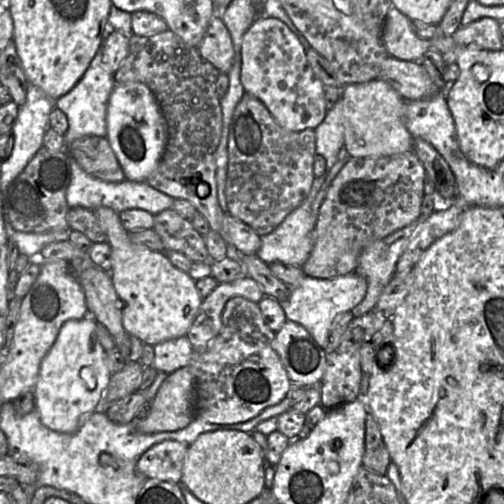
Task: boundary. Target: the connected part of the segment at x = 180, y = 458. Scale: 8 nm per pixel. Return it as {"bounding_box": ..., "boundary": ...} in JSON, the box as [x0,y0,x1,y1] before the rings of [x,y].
{"bounding_box":[137,440,189,484],"boundary":[[[166,440],[146,450],[137,461],[138,472],[147,478],[179,484],[189,444]]]}

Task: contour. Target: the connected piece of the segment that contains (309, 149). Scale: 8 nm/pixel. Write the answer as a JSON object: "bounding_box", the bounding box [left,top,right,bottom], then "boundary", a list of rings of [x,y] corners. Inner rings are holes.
{"bounding_box":[225,93,316,237],"boundary":[[[244,93],[236,105],[228,133],[228,166],[225,197],[228,212],[251,227],[260,237],[274,231],[308,196],[314,180],[316,155],[313,129],[292,132],[282,128],[265,105],[256,97]]]}

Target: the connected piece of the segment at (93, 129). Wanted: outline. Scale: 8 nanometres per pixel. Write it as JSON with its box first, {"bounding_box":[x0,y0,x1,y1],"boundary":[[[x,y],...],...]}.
{"bounding_box":[55,23,115,152],"boundary":[[[106,23],[100,46],[87,70],[69,92],[55,101],[56,107],[65,113],[68,120],[68,130],[64,133],[66,152],[68,152],[71,143],[77,138],[85,135],[95,135],[99,137],[106,137],[107,135],[107,104],[109,96],[115,86],[115,80],[113,73],[106,68],[102,61],[102,52],[106,38],[114,31],[113,27]]]}

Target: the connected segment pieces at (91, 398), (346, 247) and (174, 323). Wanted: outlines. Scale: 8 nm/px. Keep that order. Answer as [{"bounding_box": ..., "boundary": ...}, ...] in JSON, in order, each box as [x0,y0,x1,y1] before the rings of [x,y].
[{"bounding_box":[33,315,111,434],"boundary":[[[90,315],[79,320],[67,320],[60,328],[52,347],[44,356],[33,388],[35,410],[47,428],[72,434],[95,411],[111,377],[106,364],[106,350],[97,336],[97,321]]]},{"bounding_box":[301,151,426,279],"boundary":[[[408,151],[400,154],[383,157],[353,157],[348,160],[347,163],[341,168],[330,187],[327,190],[327,194],[319,208],[317,221],[314,228],[314,244],[312,251],[303,264],[301,269],[306,276],[319,279],[329,279],[338,276],[343,276],[355,271],[357,267],[358,257],[361,251],[370,243],[376,240],[383,239],[393,232],[411,224],[421,214],[421,204],[424,197],[424,180],[426,178],[426,171],[423,164],[418,159],[414,151]]]},{"bounding_box":[93,207,201,346],"boundary":[[[107,207],[95,208],[93,212],[111,247],[111,279],[122,302],[122,323],[126,332],[151,346],[186,336],[201,305],[196,281],[189,273],[176,268],[166,253],[133,243],[118,213]]]}]

